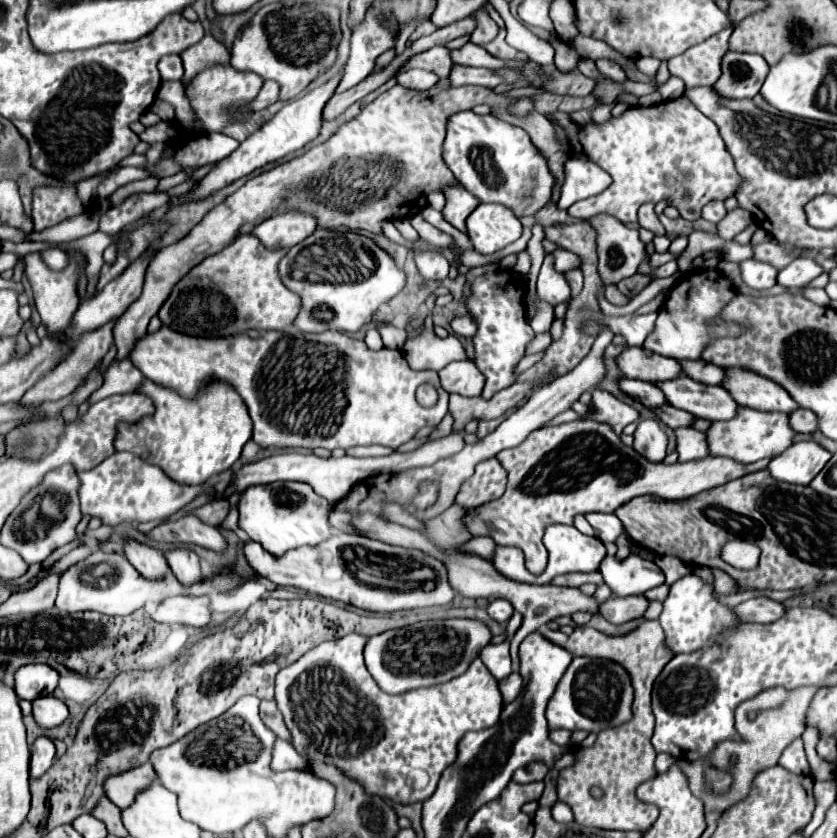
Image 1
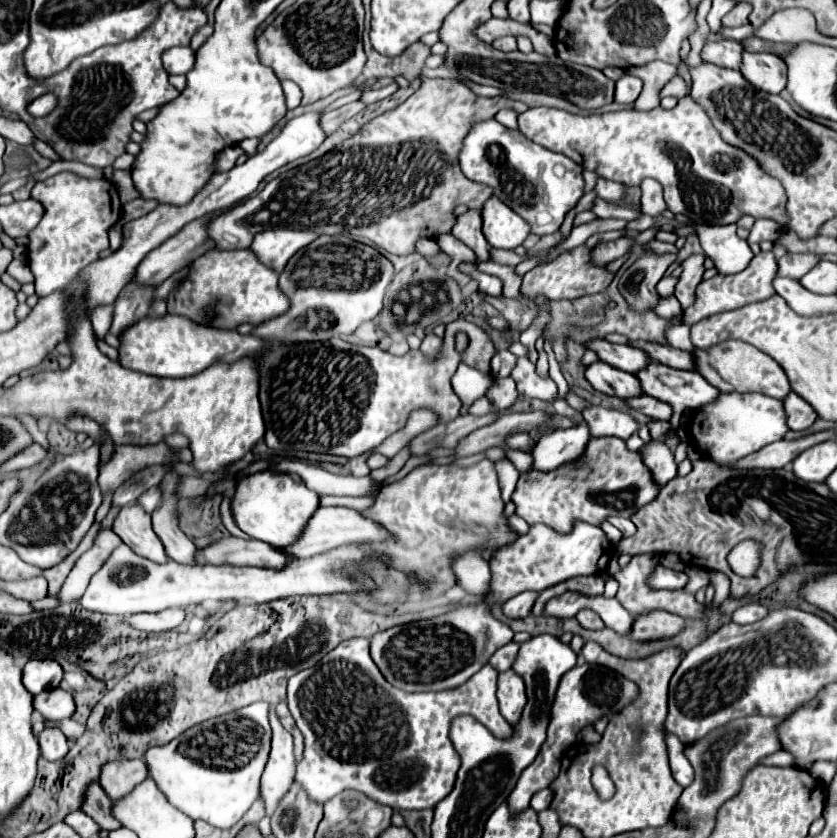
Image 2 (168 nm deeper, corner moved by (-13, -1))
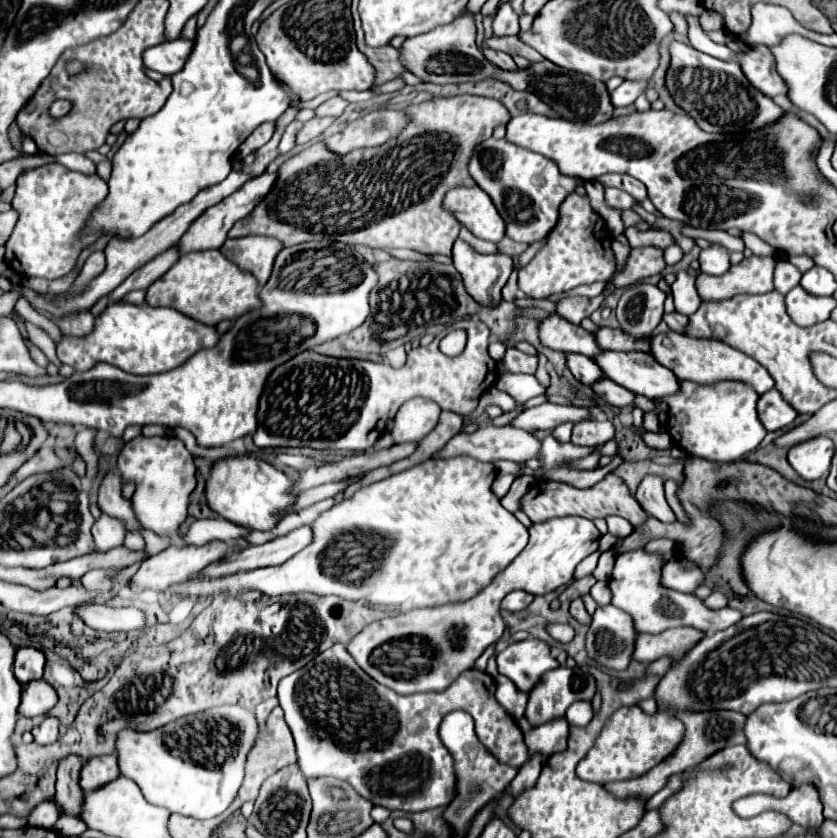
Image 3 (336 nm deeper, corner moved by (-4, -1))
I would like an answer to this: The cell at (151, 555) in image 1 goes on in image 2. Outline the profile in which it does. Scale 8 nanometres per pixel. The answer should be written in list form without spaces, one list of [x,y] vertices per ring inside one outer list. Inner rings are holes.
[[[137,503],[127,505],[121,509],[113,523],[113,531],[127,543],[137,555],[153,561],[153,563],[167,563],[169,557],[161,539],[155,535],[151,525],[151,515],[147,515]]]

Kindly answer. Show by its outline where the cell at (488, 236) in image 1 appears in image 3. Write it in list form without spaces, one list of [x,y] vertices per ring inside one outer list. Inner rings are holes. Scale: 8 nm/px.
[[[454,187],[444,195],[442,205],[474,237],[492,243],[504,237],[504,221],[492,199],[480,187]]]

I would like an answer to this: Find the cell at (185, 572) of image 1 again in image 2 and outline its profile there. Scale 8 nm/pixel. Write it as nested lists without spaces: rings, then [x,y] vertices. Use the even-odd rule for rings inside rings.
[[[167,475],[163,479],[163,491],[165,491],[165,503],[159,507],[151,517],[153,517],[153,531],[159,535],[159,539],[165,545],[167,555],[181,563],[181,565],[195,565],[197,557],[197,547],[195,543],[179,529],[177,523],[177,513],[175,513],[175,499],[173,499],[173,489],[177,483],[177,475]]]

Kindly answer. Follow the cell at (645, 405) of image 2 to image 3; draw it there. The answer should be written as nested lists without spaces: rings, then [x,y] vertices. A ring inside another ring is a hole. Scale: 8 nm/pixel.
[[[602,377],[600,381],[596,381],[596,383],[592,385],[592,389],[594,389],[594,393],[596,393],[600,399],[608,401],[608,403],[614,405],[614,407],[634,405],[634,393],[630,393],[628,389],[620,387],[618,383],[614,383],[614,381],[610,381],[610,379],[604,379],[604,377]]]

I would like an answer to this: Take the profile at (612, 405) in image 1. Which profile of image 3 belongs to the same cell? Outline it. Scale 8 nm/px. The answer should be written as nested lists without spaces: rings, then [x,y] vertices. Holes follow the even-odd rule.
[[[580,421],[572,429],[572,443],[582,447],[598,447],[614,439],[614,427],[610,421]]]

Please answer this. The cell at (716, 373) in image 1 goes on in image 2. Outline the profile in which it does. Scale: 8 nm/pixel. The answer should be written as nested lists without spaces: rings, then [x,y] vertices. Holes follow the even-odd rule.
[[[631,341],[631,345],[645,349],[645,353],[649,353],[649,357],[653,357],[653,361],[657,361],[657,363],[669,365],[673,369],[697,371],[693,351],[677,351],[669,345],[657,345],[657,343],[645,343],[645,341]]]

